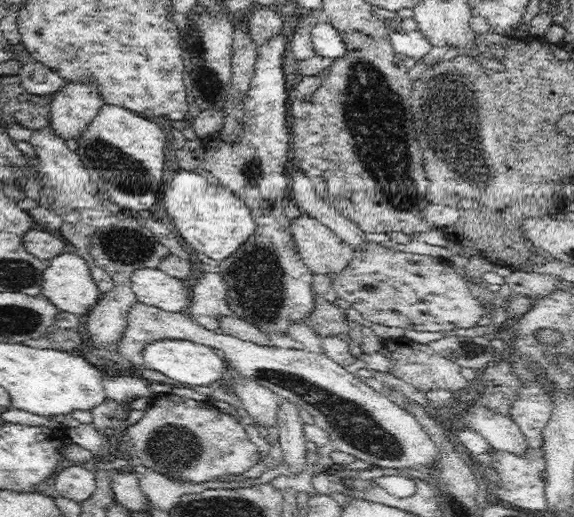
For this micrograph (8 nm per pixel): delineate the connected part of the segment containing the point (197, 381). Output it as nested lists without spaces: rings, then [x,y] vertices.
[[[165,338],[157,340],[145,346],[143,350],[143,368],[162,372],[173,380],[189,386],[215,386],[220,384],[220,378],[227,370],[228,362],[225,358],[220,358],[211,347],[197,344],[189,340],[175,340]]]

